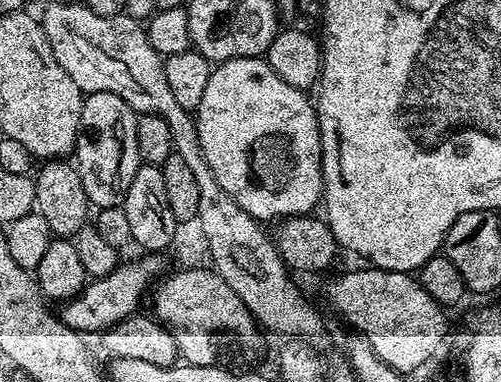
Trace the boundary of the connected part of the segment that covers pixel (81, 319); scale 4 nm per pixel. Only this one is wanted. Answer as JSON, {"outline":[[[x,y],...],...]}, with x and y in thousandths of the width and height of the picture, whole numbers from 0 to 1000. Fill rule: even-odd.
{"outline":[[[279,675],[287,678],[275,681],[273,688],[250,686],[212,725],[170,738],[168,754],[122,801],[128,806],[118,806],[120,838],[140,861],[162,872],[178,872],[176,866],[206,872],[242,846],[246,835],[273,822],[277,804],[271,801],[277,798],[287,759],[291,759],[289,772],[297,759],[295,738],[303,730],[303,688],[295,681],[301,675]]]}

